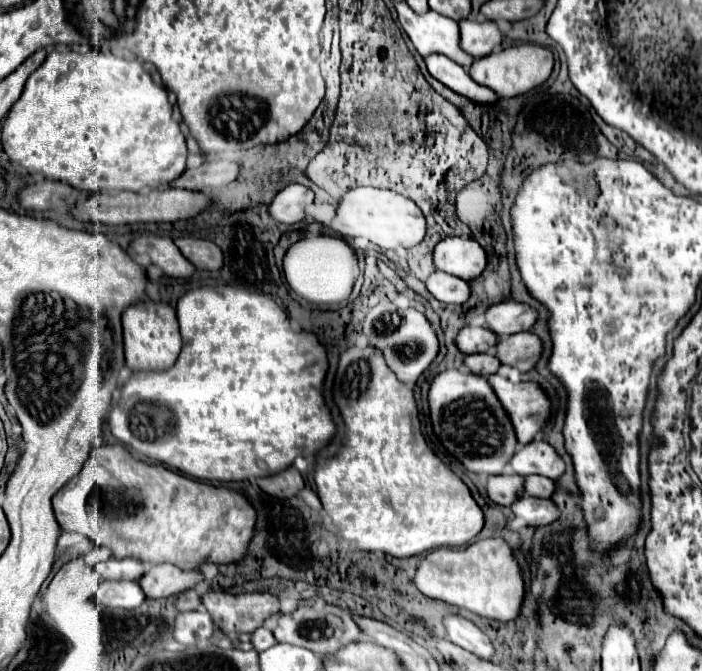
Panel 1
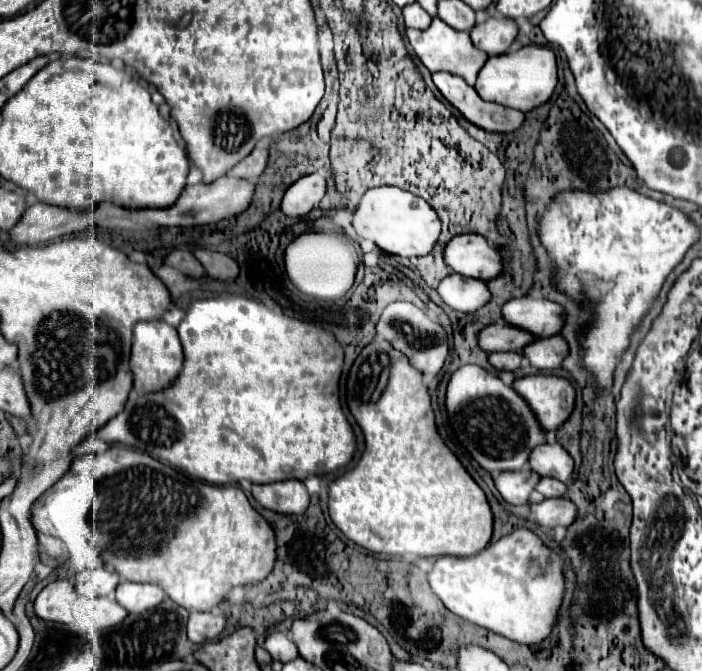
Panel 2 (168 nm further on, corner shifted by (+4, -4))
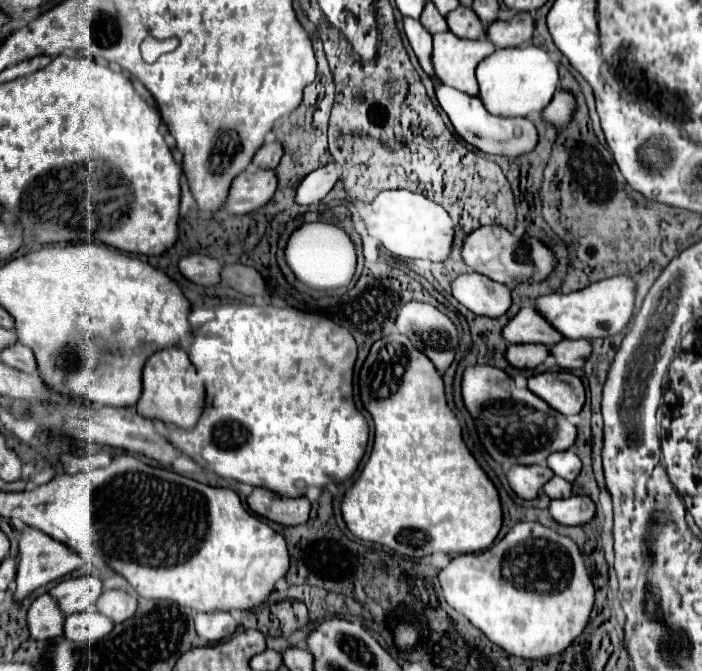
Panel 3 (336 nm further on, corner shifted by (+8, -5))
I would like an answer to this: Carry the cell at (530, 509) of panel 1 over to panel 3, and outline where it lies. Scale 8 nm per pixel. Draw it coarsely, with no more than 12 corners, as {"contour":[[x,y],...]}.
{"contour":[[588,496],[550,502],[550,514],[558,524],[578,526],[594,516]]}

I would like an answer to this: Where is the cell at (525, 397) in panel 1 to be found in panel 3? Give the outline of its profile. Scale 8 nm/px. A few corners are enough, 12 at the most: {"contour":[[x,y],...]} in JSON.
{"contour":[[568,370],[528,378],[528,388],[550,408],[574,416],[584,386]]}

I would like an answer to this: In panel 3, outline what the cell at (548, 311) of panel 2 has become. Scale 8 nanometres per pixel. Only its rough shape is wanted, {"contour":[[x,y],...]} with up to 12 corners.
{"contour":[[614,276],[532,306],[564,338],[620,334],[634,282]]}

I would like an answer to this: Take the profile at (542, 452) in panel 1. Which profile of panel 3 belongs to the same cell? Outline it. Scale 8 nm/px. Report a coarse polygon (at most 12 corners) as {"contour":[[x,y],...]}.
{"contour":[[572,450],[554,452],[546,466],[574,482],[582,464]]}

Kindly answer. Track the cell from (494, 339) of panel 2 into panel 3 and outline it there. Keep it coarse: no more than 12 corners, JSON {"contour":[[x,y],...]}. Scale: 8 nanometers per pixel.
{"contour":[[530,304],[506,324],[508,344],[546,344],[562,340]]}

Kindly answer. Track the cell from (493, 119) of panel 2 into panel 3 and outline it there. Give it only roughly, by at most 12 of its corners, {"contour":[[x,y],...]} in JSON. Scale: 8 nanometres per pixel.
{"contour":[[442,84],[442,110],[486,154],[534,150],[528,118],[494,116],[478,96]]}

